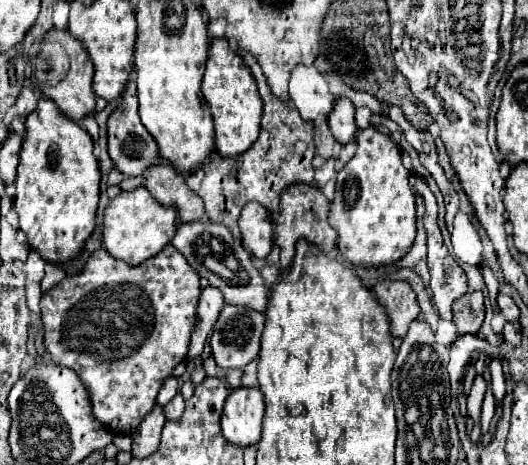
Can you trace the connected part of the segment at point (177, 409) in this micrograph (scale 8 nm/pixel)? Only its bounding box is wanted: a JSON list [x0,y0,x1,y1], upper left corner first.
[165,391,185,419]

